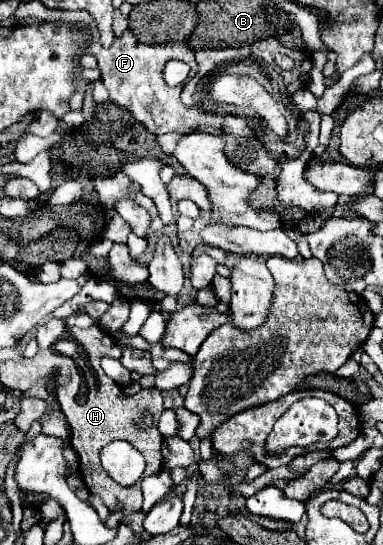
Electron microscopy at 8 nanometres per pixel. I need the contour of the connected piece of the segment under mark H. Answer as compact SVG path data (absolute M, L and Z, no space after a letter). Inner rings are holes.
M108 333L100 335L100 355L96 355L96 351L84 351L84 355L76 355L76 359L74 359L76 367L80 367L82 379L84 379L84 375L92 375L92 383L96 383L96 387L92 387L92 391L88 391L88 387L84 387L84 385L80 385L80 389L56 389L56 395L58 395L58 401L60 401L62 411L66 415L66 421L70 425L70 443L80 455L80 473L82 473L82 479L84 479L88 491L92 495L100 497L110 511L120 511L122 519L126 519L128 515L138 513L140 507L142 507L140 483L134 483L130 487L122 487L114 479L110 479L108 473L102 469L100 451L114 439L124 439L144 455L144 459L146 459L144 477L160 473L160 469L162 469L161 446L163 435L159 432L157 424L164 406L163 397L159 390L155 388L142 389L134 396L126 397L122 393L122 387L104 373L104 369L100 367L102 357L118 359L120 353L122 353L122 349L116 345L116 341ZM92 355L96 355L96 359L92 359ZM100 375L104 375L104 387L100 387ZM144 410L152 413L153 424L146 431L138 431L134 421L138 421L138 417ZM114 429L120 429L120 431L114 431Z

